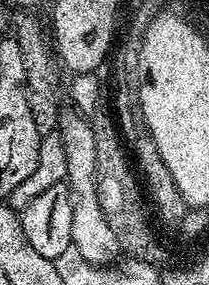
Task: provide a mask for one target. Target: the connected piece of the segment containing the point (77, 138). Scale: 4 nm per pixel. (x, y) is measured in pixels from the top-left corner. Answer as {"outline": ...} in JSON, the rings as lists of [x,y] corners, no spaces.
{"outline":[[[66,112],[59,118],[58,132],[64,139],[67,152],[68,171],[66,183],[73,195],[72,241],[73,248],[80,252],[91,264],[105,266],[111,264],[122,248],[111,223],[100,207],[98,197],[98,168],[96,167],[96,149],[94,133],[89,120],[81,114]]]}

